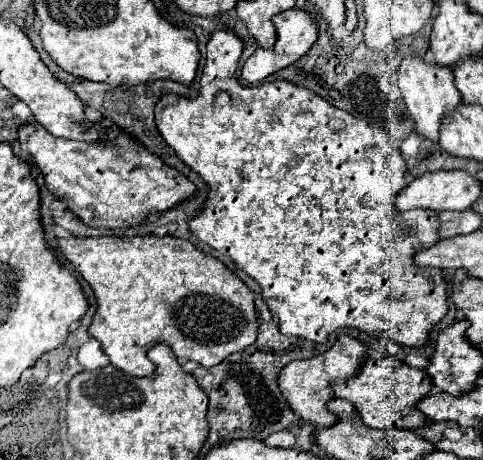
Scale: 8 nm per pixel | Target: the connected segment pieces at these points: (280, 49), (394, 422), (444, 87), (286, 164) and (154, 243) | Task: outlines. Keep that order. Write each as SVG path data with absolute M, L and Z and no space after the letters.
M290 8L290 10L286 10L286 12L280 12L280 14L276 14L276 16L272 18L272 22L274 22L276 32L278 32L276 44L274 44L272 48L266 48L266 50L264 50L264 48L258 48L258 50L246 60L246 64L244 64L244 68L242 68L242 78L248 80L250 84L260 82L260 80L264 80L266 76L270 76L270 74L274 74L274 72L286 68L286 66L294 64L294 62L296 62L298 58L302 58L302 56L312 48L312 44L318 40L318 24L312 20L312 16L310 16L308 12L304 12L304 10L300 10L300 8Z
M386 356L380 360L368 358L360 370L358 376L350 378L348 382L334 382L334 394L338 398L350 400L356 410L360 412L362 420L370 428L404 428L414 430L422 428L422 424L432 424L432 420L426 420L422 412L416 410L416 404L426 398L432 390L432 380L426 376L424 370L408 366L404 360Z
M408 56L400 62L398 86L402 92L404 104L416 122L416 132L436 142L442 118L462 102L460 92L454 86L452 68L438 68L438 64L434 62L426 62L424 58L418 58L418 56Z
M216 30L216 32L210 36L206 48L208 48L208 54L206 54L206 66L204 66L204 76L202 76L200 96L194 98L194 100L190 100L190 98L178 98L176 94L168 94L168 96L162 96L162 100L156 104L156 126L158 126L160 134L162 134L162 138L164 138L164 140L168 142L168 146L178 154L178 158L180 158L184 164L188 164L194 172L198 172L198 174L206 180L206 184L210 186L210 194L208 194L208 200L206 200L206 208L204 208L204 210L202 210L202 212L200 212L200 214L190 222L190 230L192 230L192 234L194 234L196 238L200 238L204 244L208 244L210 248L214 248L214 250L218 250L220 254L228 256L228 258L230 258L230 260L232 260L240 270L244 270L250 278L254 278L254 280L260 284L260 288L262 288L262 296L264 296L264 302L268 304L270 312L272 312L276 318L278 318L278 314L280 314L280 332L282 332L284 336L296 336L296 338L304 338L304 340L310 340L310 342L322 344L322 342L326 342L328 336L330 336L332 332L336 332L338 328L356 328L356 330L366 332L366 334L376 336L376 338L392 338L392 340L394 340L396 344L400 344L400 346L422 348L422 346L428 342L430 330L432 330L432 328L434 328L434 326L436 326L436 324L446 316L446 312L448 312L448 304L446 304L446 300L448 300L448 284L446 284L444 276L442 276L442 270L438 270L438 268L420 268L420 266L414 264L414 254L416 254L416 252L420 252L422 248L434 246L434 244L440 240L440 220L438 220L438 212L417 208L404 212L402 219L398 220L396 196L398 196L398 192L408 184L408 182L406 182L406 162L402 162L400 148L396 148L396 146L390 144L390 138L388 138L388 134L386 134L382 128L378 128L378 126L370 126L368 122L364 122L364 120L360 120L360 118L356 118L356 116L352 116L352 114L348 114L348 112L344 112L344 110L334 108L334 106L328 104L324 98L320 98L318 94L306 90L306 88L302 88L302 86L296 86L296 84L292 84L292 82L284 82L284 80L282 80L282 82L254 84L254 86L244 86L244 84L240 84L238 78L236 78L236 68L238 68L238 60L240 60L240 56L242 56L242 48L244 48L244 46L242 46L242 40L240 40L234 32L228 32L228 30Z
M136 236L136 238L68 238L58 240L60 252L68 262L82 274L82 278L92 286L98 310L94 314L90 336L102 342L102 350L108 354L110 362L130 374L130 376L150 376L154 364L148 360L146 352L154 344L168 344L180 360L196 360L198 364L212 368L220 364L226 356L244 350L254 344L258 334L258 316L254 310L254 298L250 288L232 274L220 260L196 250L188 240L174 236Z

